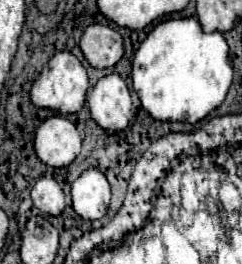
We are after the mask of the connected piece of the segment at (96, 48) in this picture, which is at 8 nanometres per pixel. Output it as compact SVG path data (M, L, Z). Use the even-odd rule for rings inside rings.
M90 24L82 34L80 48L84 58L98 70L114 68L124 54L120 32L106 24Z

